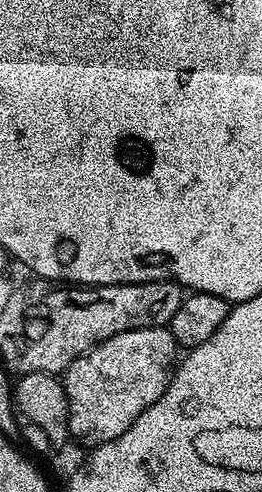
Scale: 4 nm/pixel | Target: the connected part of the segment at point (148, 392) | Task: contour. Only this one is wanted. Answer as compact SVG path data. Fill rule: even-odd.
M171 328L131 329L95 345L62 374L68 400L68 431L73 442L95 447L118 439L172 382L178 346Z

